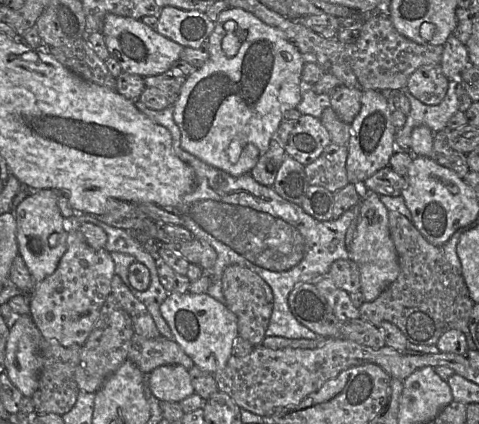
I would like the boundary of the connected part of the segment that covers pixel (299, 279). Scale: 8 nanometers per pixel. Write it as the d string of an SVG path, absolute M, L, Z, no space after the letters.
M140 100L133 103L141 113L170 131L174 153L193 170L193 190L183 197L182 203L174 207L183 214L182 227L190 230L195 238L210 244L217 253L207 293L226 305L222 288L224 269L231 264L244 266L257 273L273 292L274 305L266 336L316 339L318 335L292 314L288 296L299 283L315 285L322 278L328 277L334 261L349 259L345 239L348 228L357 219L358 205L339 218L318 221L306 214L300 206L283 199L272 187L258 183L249 174L231 176L182 149L181 133L174 121L173 107L153 110Z

